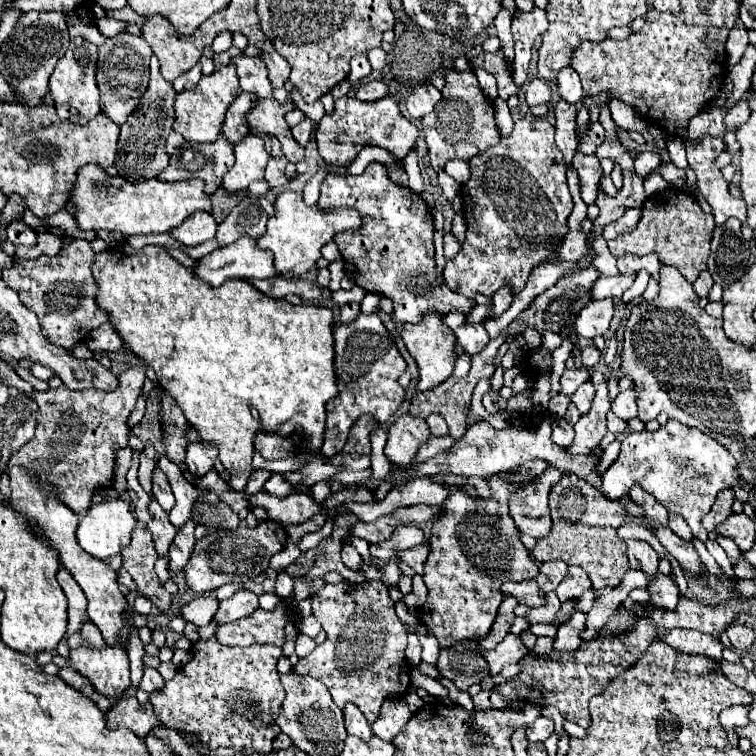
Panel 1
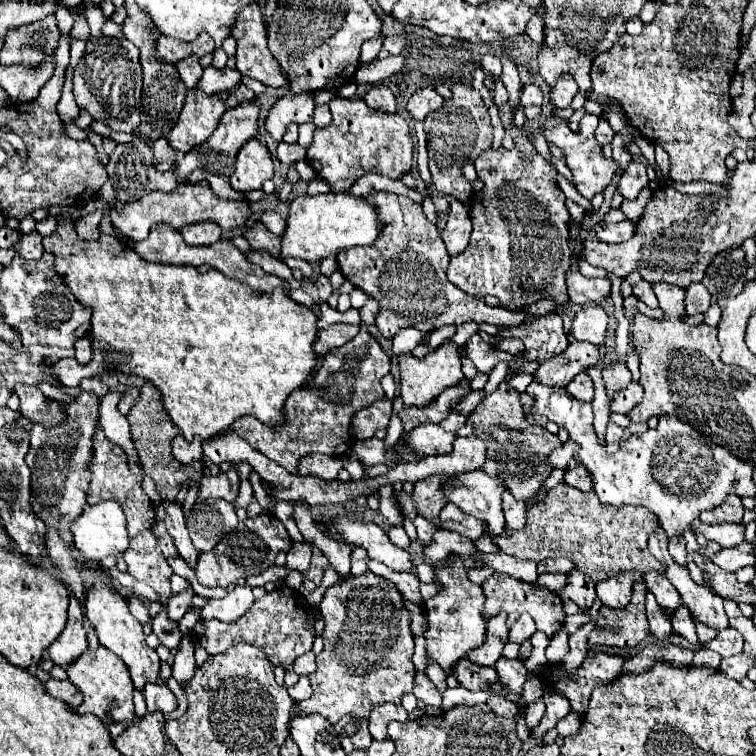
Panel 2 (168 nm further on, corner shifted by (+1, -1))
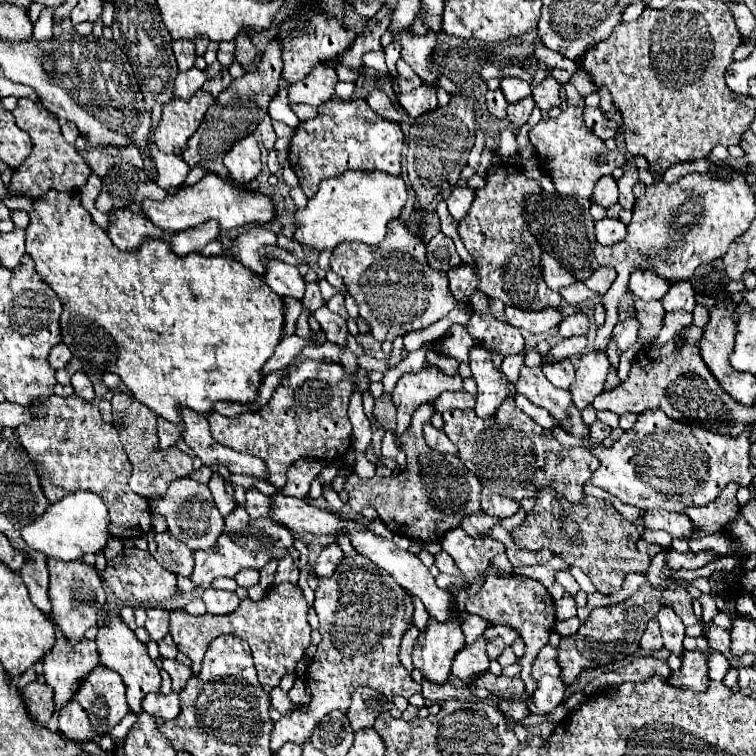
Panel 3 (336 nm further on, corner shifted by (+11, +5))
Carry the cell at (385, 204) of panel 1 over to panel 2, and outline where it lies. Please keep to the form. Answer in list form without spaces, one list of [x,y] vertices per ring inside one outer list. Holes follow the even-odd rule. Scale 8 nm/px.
[[[386,192],[370,194],[368,202],[378,208],[380,220],[384,222],[382,234],[372,246],[355,246],[342,252],[338,266],[346,280],[350,280],[356,288],[380,304],[376,326],[384,338],[394,338],[400,328],[432,332],[444,324],[458,326],[464,322],[486,322],[502,330],[506,326],[522,326],[534,320],[534,316],[524,312],[512,312],[502,306],[488,306],[482,298],[470,296],[448,282],[446,270],[450,256],[440,238],[440,232],[424,216],[420,204],[412,202],[410,198],[404,200]]]

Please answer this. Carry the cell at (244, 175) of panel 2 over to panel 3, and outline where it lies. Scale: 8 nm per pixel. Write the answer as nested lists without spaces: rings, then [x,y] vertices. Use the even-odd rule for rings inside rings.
[[[250,134],[238,140],[224,156],[224,166],[228,168],[230,176],[242,184],[254,180],[260,174],[260,148],[256,138]]]

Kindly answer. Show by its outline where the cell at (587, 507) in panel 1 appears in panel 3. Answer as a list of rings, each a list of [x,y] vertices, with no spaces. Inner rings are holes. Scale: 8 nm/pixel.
[[[542,488],[534,508],[526,514],[522,524],[510,532],[510,536],[524,550],[548,548],[556,552],[566,560],[566,564],[578,566],[602,594],[618,592],[626,574],[646,572],[650,566],[650,556],[636,550],[636,542],[640,540],[636,526],[624,520],[612,502],[590,494],[576,504],[560,496],[554,488]]]

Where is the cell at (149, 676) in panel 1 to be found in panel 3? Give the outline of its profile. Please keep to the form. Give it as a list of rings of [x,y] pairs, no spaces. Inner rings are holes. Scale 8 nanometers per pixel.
[[[150,692],[142,700],[142,710],[156,716],[156,718],[166,718],[172,720],[180,712],[180,700],[178,694],[162,694],[162,692]]]

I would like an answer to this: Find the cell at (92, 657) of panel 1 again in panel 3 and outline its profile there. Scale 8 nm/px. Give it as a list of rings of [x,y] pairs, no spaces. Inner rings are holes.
[[[98,664],[92,668],[88,674],[88,680],[80,684],[80,690],[76,690],[76,696],[64,704],[64,710],[60,710],[60,732],[76,742],[84,740],[94,740],[106,732],[110,732],[126,714],[128,714],[128,704],[124,696],[124,684],[120,680],[118,672],[112,672],[110,668],[104,668]]]

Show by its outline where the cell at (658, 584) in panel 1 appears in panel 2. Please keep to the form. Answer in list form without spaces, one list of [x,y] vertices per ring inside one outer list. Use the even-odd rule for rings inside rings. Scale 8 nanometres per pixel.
[[[648,594],[648,598],[646,598],[646,614],[648,614],[648,622],[650,622],[650,634],[656,636],[660,642],[666,640],[674,632],[670,618],[666,618],[666,614],[662,614],[662,608],[658,606],[654,594]]]

